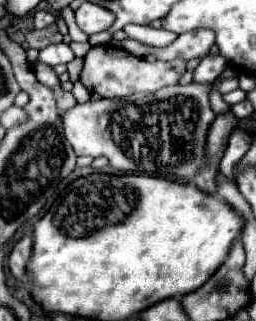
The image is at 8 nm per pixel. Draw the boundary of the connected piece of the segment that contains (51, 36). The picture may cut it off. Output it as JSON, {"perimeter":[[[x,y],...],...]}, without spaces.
{"perimeter":[[[56,24],[48,26],[48,28],[42,28],[42,30],[32,30],[26,34],[26,42],[30,48],[36,48],[36,50],[42,50],[44,46],[50,46],[54,42],[62,42],[62,34],[58,30]]]}

